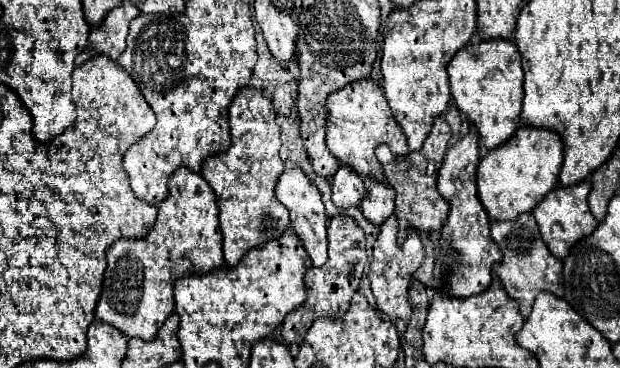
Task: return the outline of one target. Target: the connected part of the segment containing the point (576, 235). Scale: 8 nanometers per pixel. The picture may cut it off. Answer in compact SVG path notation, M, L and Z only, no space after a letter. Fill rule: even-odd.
M579 181L571 187L555 187L545 195L545 199L539 201L539 205L533 209L533 215L537 219L539 231L551 253L555 253L559 259L567 255L567 251L573 247L575 241L581 237L591 235L591 231L597 227L597 219L593 217L589 205L587 205L587 195L591 191L591 181Z

